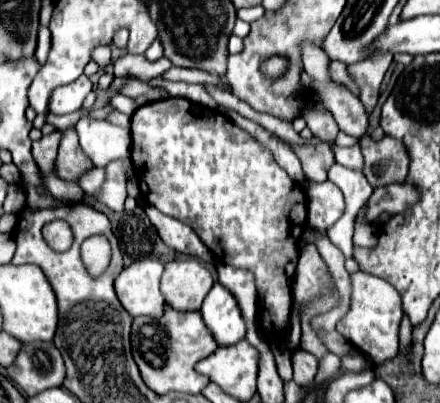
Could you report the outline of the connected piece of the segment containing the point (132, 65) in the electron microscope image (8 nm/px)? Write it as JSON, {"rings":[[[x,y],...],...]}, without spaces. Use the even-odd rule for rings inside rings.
{"rings":[[[120,56],[118,60],[114,60],[112,70],[114,76],[122,76],[122,78],[138,78],[138,80],[150,80],[154,76],[164,74],[168,68],[172,66],[172,62],[168,58],[160,58],[156,62],[146,60],[146,56]]]}

